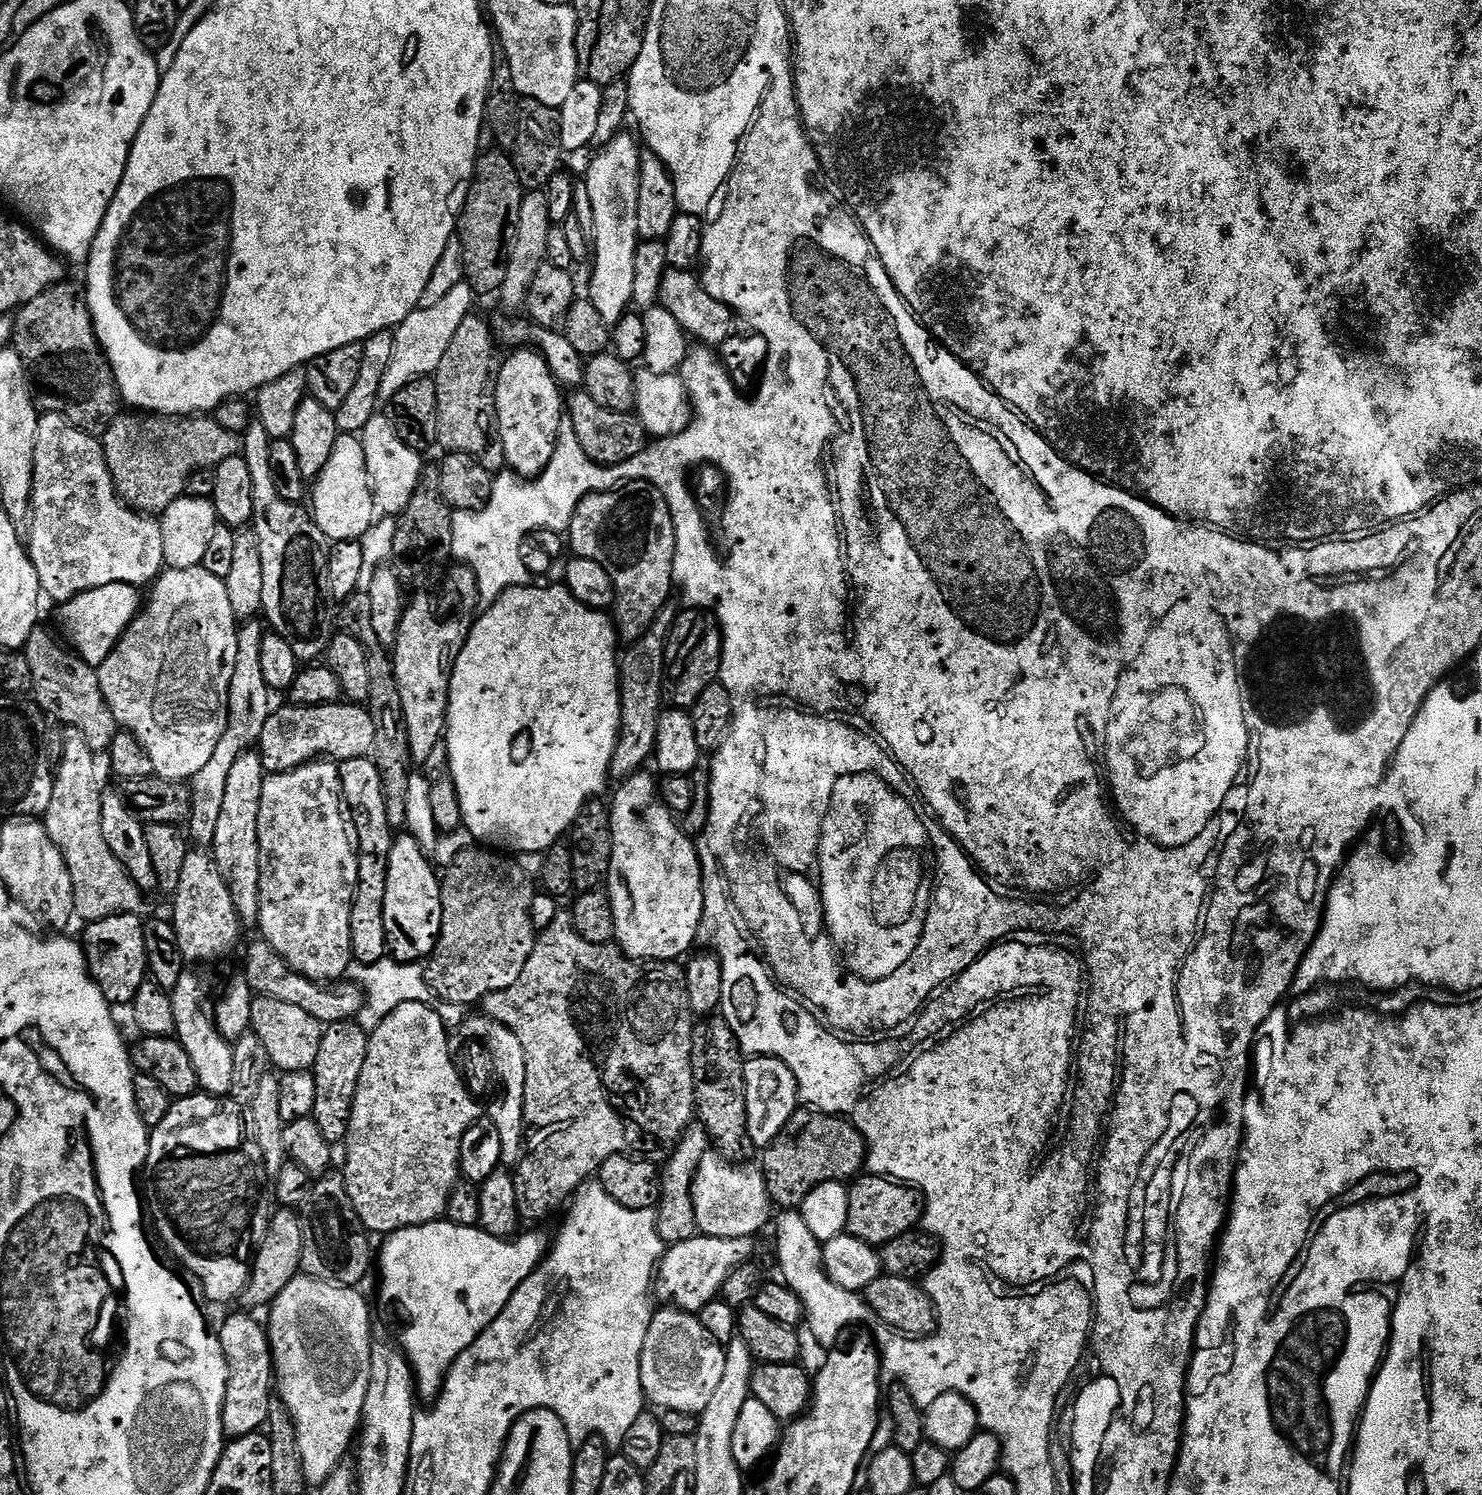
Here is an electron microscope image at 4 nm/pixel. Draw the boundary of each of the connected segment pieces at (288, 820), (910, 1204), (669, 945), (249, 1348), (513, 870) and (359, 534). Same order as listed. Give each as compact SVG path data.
M321 758L303 764L293 772L269 775L262 786L262 806L258 810L258 842L259 935L295 972L306 978L336 982L346 977L347 967L353 960L350 914L358 882L358 848L342 811L339 767L333 761Z
M864 1174L853 1179L848 1188L848 1201L847 1235L873 1246L890 1242L890 1238L898 1238L898 1234L913 1231L924 1219L924 1198L920 1189L889 1180L886 1176Z
M641 770L636 773L635 776L630 777L628 780L623 781L619 785L620 788L617 790L616 793L613 794L612 800L610 799L610 811L612 814L612 857L610 858L610 870L608 871L608 879L606 881L606 891L608 893L608 897L610 898L610 906L614 910L614 926L616 927L616 935L614 937L615 943L618 945L620 951L625 952L627 956L629 956L632 960L639 960L641 962L676 962L679 961L681 958L679 956L687 957L689 953L693 951L692 943L697 943L699 934L700 934L700 923L706 919L704 915L704 897L706 895L704 890L704 871L700 868L700 854L697 848L697 845L694 843L693 837L688 836L685 834L683 827L679 823L676 824L674 821L674 813L670 811L664 804L664 801L660 798L660 793L658 791L658 780L657 777L652 777L648 770Z
M240 1310L237 1316L228 1316L224 1325L218 1328L220 1345L224 1351L224 1358L228 1363L228 1385L224 1395L224 1409L222 1422L225 1437L249 1436L251 1432L260 1432L268 1422L268 1407L274 1399L274 1373L272 1371L272 1348L268 1345L268 1333L265 1325L255 1320L255 1315Z
M469 848L458 854L441 877L442 930L439 942L424 966L426 982L435 997L462 1007L479 1003L490 993L514 986L529 960L529 954L533 952L538 935L530 921L530 905L536 895L533 879L522 870L519 861L498 852L477 849Z
M341 434L334 442L334 454L330 454L330 462L326 462L322 474L311 485L310 500L311 496L312 521L322 530L325 541L361 541L370 530L378 519L378 509L366 470L366 450L362 450L359 435Z

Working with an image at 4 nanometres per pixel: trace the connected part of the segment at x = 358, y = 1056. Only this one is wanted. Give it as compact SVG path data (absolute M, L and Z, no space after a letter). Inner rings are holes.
M355 1019L343 1020L325 1027L322 1046L318 1050L318 1062L314 1069L318 1082L318 1094L311 1118L318 1122L326 1142L340 1146L348 1139L348 1127L352 1117L354 1098L358 1090L358 1078L362 1078L362 1065L366 1063L369 1033Z

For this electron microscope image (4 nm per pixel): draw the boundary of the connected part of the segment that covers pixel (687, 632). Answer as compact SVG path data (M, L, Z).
M691 606L683 610L677 611L668 640L664 643L664 700L668 708L690 710L694 702L698 702L702 690L717 683L724 638L711 612Z

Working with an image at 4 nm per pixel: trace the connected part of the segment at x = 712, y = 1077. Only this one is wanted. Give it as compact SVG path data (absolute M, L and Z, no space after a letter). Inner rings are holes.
M713 1014L701 1019L692 1029L692 1073L696 1083L696 1114L695 1119L703 1124L708 1132L709 1141L715 1151L725 1158L740 1158L750 1148L748 1127L746 1126L746 1090L744 1089L745 1053L740 1051L740 1043L724 1021L723 1015Z

